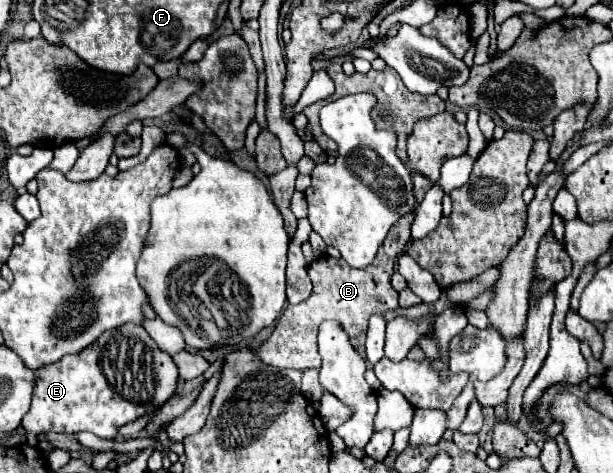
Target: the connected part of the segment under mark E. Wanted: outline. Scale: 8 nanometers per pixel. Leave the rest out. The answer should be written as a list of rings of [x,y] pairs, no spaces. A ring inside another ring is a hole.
[[[124,324],[122,328],[114,328],[114,330],[110,330],[110,332],[104,332],[94,344],[90,344],[90,348],[84,348],[84,350],[78,352],[78,354],[62,356],[62,360],[58,360],[58,362],[54,362],[54,364],[48,364],[48,366],[40,366],[40,368],[36,370],[36,382],[34,382],[34,392],[32,392],[32,404],[30,404],[28,414],[26,414],[24,420],[22,420],[22,426],[24,426],[24,430],[26,430],[26,440],[34,446],[36,436],[42,434],[42,432],[68,432],[68,434],[72,434],[72,432],[82,432],[82,430],[88,430],[88,432],[92,432],[92,434],[96,434],[96,436],[100,436],[100,438],[114,438],[120,426],[124,426],[124,424],[128,424],[128,422],[134,422],[134,420],[138,420],[140,416],[150,414],[156,406],[164,404],[164,402],[176,392],[176,382],[178,382],[178,368],[176,368],[172,356],[166,354],[164,350],[160,350],[160,348],[156,346],[156,342],[148,336],[148,332],[146,332],[142,326],[138,326],[138,324]]]

